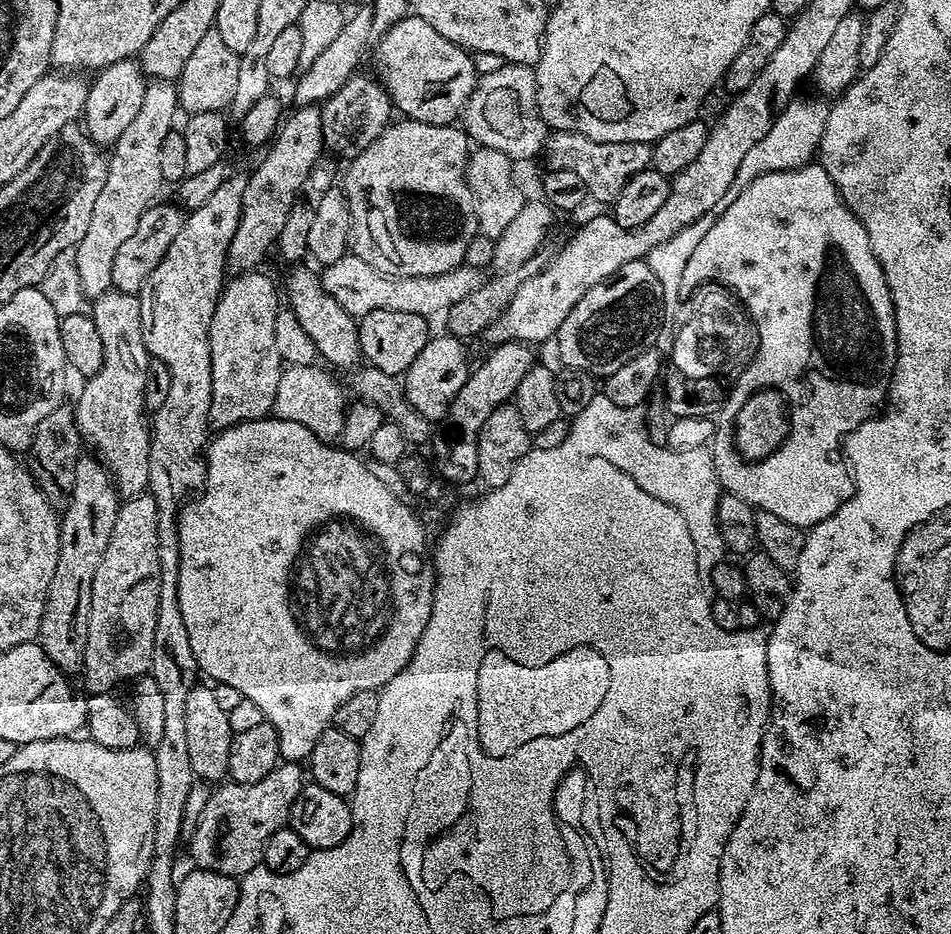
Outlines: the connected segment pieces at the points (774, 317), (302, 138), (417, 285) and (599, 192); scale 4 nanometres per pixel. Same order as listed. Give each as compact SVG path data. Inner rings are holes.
M809 162L801 168L786 169L784 172L764 173L756 180L752 180L749 182L749 184L743 185L743 187L741 187L739 191L740 193L738 193L736 197L734 197L735 195L733 195L731 199L727 201L727 204L729 203L728 209L726 209L720 217L715 217L715 219L712 220L710 230L706 230L706 234L705 236L703 236L702 242L698 242L698 247L695 248L694 254L690 254L690 262L686 262L686 270L682 270L682 286L680 287L680 292L684 294L691 294L697 291L697 289L699 289L701 286L704 286L704 283L706 283L707 280L717 280L718 283L724 284L720 286L723 286L725 289L735 292L736 297L738 297L741 304L743 304L744 307L748 309L749 316L752 317L752 321L756 324L756 333L760 336L761 349L766 350L768 349L768 338L772 338L774 342L778 342L778 344L780 344L780 348L784 348L784 342L786 342L786 344L790 344L790 348L792 348L792 344L796 344L796 346L798 346L798 302L800 302L800 300L804 302L804 298L806 298L806 302L804 302L802 306L808 306L808 292L812 290L812 306L810 306L810 332L808 332L808 334L810 334L810 348L808 348L808 356L806 356L806 362L814 362L814 364L816 364L816 372L818 372L818 374L816 374L816 382L820 382L820 384L816 384L816 382L812 384L812 382L810 382L810 386L808 386L808 382L806 382L806 380L802 382L802 378L798 376L798 386L800 386L800 392L788 392L788 396L792 396L792 408L796 408L796 416L792 416L792 432L784 432L784 438L782 439L784 446L778 446L772 453L770 453L766 457L761 458L761 460L754 460L754 476L752 476L752 480L750 480L750 476L740 476L740 474L742 474L742 468L736 468L736 466L738 466L738 462L736 462L734 466L732 466L732 464L722 464L722 479L720 479L720 487L725 493L727 493L727 495L742 498L746 503L752 505L753 509L759 510L761 512L769 512L770 514L778 514L778 518L784 519L785 522L790 522L794 526L798 526L799 528L807 530L814 527L818 522L822 522L826 518L830 518L830 514L837 512L839 508L841 508L842 505L846 503L849 496L852 495L854 491L854 485L852 483L850 469L846 463L845 457L841 452L842 441L844 437L849 436L849 434L853 430L855 430L859 424L873 419L873 417L875 417L877 413L881 411L882 405L885 403L885 401L887 401L888 382L892 379L892 368L896 365L896 315L894 314L894 306L892 305L892 295L890 294L890 286L886 282L886 274L882 270L882 266L878 262L878 258L876 257L874 250L870 246L870 238L866 234L866 230L862 226L862 222L854 212L846 207L846 205L844 204L844 199L841 198L839 190L834 186L834 182L830 178L830 174L826 174L826 170L821 166L820 163Z
M305 104L283 117L282 123L271 141L268 153L260 160L256 169L251 169L246 190L242 194L242 214L238 230L228 250L227 271L232 274L253 271L264 260L268 251L273 251L276 240L290 218L290 210L298 202L296 196L304 179L312 172L312 167L320 160L320 152L325 151L322 134L321 109L316 104Z
M345 254L338 262L323 269L324 288L353 318L370 314L374 310L398 310L402 314L418 314L432 318L435 312L443 313L452 304L459 302L466 294L473 293L482 283L479 267L461 266L446 274L437 276L391 276L380 272L370 262Z
M553 131L544 141L542 157L551 170L570 170L582 178L585 189L596 200L615 202L622 186L652 163L652 147L642 142L598 142L577 132Z

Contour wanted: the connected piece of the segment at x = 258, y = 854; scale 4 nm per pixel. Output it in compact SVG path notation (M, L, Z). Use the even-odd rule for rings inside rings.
M284 762L253 784L221 783L217 787L221 788L209 795L206 810L202 810L202 818L198 818L198 826L190 834L191 863L197 868L237 878L261 867L270 834L289 823L294 802L305 786L306 772L300 768L303 767L299 763Z

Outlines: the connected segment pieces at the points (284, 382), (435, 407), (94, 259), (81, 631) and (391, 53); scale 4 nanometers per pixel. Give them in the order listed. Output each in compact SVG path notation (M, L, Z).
M296 362L281 371L272 412L275 419L298 422L298 426L306 426L306 430L310 430L319 440L332 442L339 437L343 426L346 411L344 392L339 382L327 372L327 367L315 368L314 365L312 362Z
M433 335L426 346L422 346L422 354L418 354L414 362L410 362L408 371L402 376L402 391L408 399L408 405L430 422L443 421L450 402L454 402L458 390L462 390L462 386L468 381L470 371L468 344L457 336L443 335Z
M153 81L144 90L144 101L138 115L122 138L111 145L108 156L106 186L94 202L94 214L90 214L90 226L82 242L74 249L74 259L78 266L78 278L85 297L95 298L112 288L112 263L114 254L122 247L122 242L134 234L138 218L152 207L162 189L162 170L158 170L158 154L162 150L162 138L173 131L178 113L178 88L175 83Z
M81 455L76 464L72 491L67 493L66 500L68 505L64 508L64 514L62 510L59 517L58 566L54 566L54 578L50 578L50 590L46 594L38 643L53 666L61 668L65 674L73 674L72 672L81 671L84 662L94 570L98 570L98 562L102 562L106 542L110 542L118 507L116 485L95 455Z
M414 14L403 16L397 24L390 26L374 49L376 55L376 68L378 79L392 98L393 105L400 108L405 117L427 124L452 124L461 115L462 109L467 105L468 99L476 89L478 71L471 55L465 49L459 48L450 38L442 38L430 22L422 22Z

